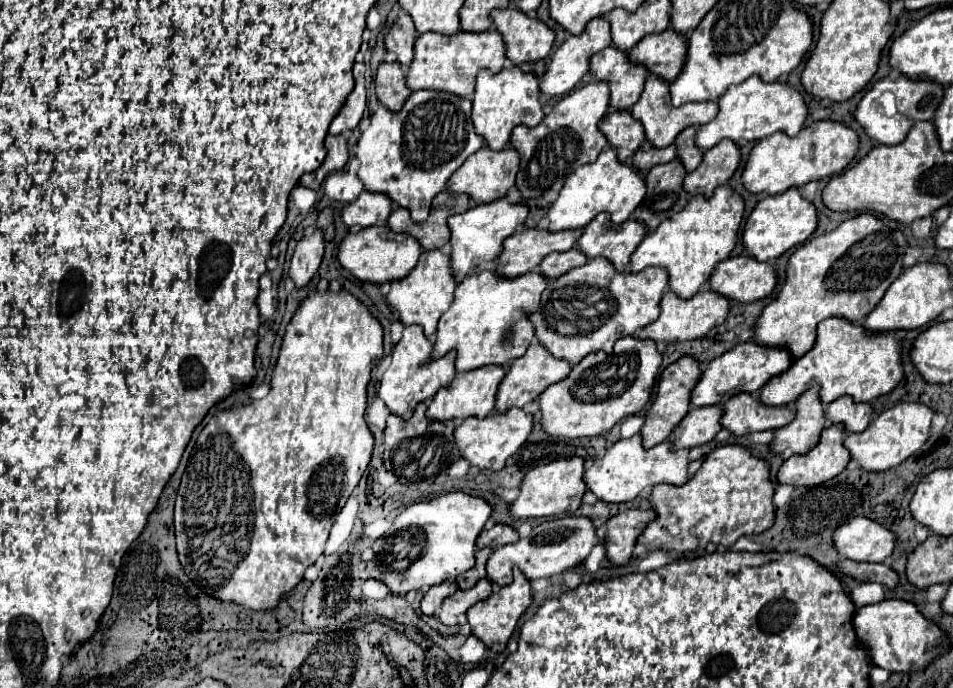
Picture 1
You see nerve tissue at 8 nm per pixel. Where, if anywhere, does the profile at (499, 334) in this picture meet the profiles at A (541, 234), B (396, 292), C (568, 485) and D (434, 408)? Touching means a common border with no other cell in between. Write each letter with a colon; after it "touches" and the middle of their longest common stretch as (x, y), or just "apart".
A: touches (513, 277)
B: touches (445, 311)
C: apart
D: touches (481, 367)

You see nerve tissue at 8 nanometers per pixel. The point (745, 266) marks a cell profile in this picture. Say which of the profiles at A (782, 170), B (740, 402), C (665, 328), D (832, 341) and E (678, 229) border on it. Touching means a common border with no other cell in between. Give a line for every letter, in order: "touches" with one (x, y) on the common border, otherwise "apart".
A: apart
B: apart
C: touches (718, 294)
D: apart
E: touches (715, 267)

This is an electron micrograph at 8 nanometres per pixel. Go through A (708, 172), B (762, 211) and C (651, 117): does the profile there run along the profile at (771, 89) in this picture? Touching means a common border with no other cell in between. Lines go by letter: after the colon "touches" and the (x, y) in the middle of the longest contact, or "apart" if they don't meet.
A: touches (721, 141)
B: apart
C: touches (712, 118)

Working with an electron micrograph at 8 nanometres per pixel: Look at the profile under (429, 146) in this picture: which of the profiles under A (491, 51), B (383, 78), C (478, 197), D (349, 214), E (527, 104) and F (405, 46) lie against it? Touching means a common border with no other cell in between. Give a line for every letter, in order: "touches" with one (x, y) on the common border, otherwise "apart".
A: touches (443, 92)
B: touches (391, 109)
C: touches (462, 164)
D: touches (379, 192)
E: touches (474, 124)
F: apart

